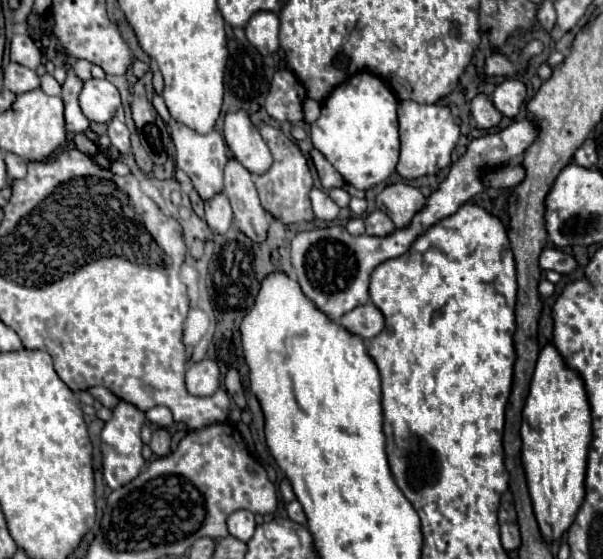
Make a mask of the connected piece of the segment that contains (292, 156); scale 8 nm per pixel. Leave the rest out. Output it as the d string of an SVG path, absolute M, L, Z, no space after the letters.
M263 125L261 135L265 143L269 145L269 151L273 155L273 165L267 173L255 175L255 187L259 191L263 207L279 221L283 223L301 223L301 221L311 221L313 211L309 203L309 189L313 187L313 175L309 169L307 159L303 157L301 149L293 139L283 135L279 129L273 129L269 125Z

